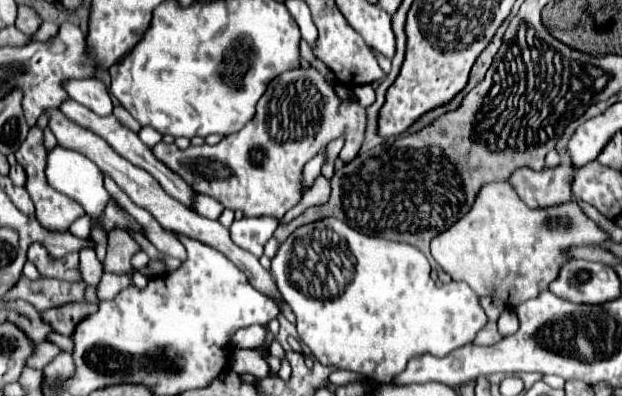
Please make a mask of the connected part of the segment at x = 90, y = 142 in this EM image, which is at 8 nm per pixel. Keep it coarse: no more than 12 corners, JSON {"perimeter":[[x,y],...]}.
{"perimeter":[[46,109],[58,145],[94,161],[164,229],[222,253],[258,291],[280,297],[272,275],[218,221],[170,199],[152,175],[102,137]]}

